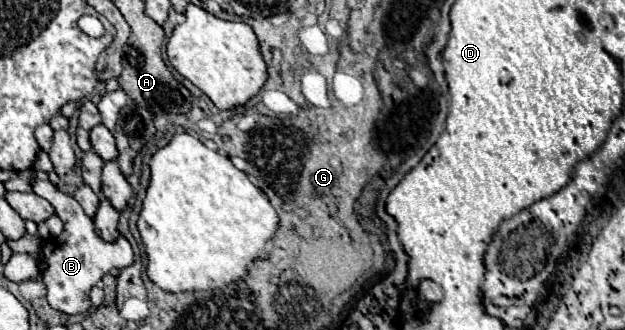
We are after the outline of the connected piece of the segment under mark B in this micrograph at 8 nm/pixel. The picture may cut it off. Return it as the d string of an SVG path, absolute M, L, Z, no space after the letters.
M38 180L34 186L34 192L42 198L46 198L54 208L56 214L62 218L64 232L60 236L56 236L54 240L48 240L48 248L42 248L42 254L46 256L48 262L48 270L42 274L46 286L48 286L48 304L60 312L66 314L82 314L90 308L90 288L96 284L98 278L102 278L104 274L114 274L120 272L122 268L130 266L134 262L132 256L132 246L130 242L120 236L114 244L104 242L96 230L94 230L94 222L82 212L82 206L68 194L60 192L58 188L52 186L50 180L42 182Z

